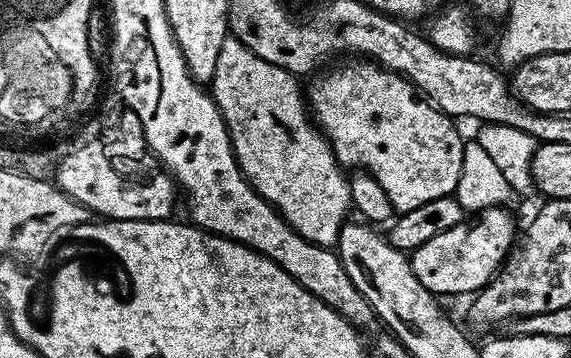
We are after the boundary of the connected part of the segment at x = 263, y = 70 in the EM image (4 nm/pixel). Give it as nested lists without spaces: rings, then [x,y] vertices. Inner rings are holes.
[[[229,38],[217,54],[217,70],[210,80],[209,88],[215,97],[215,105],[227,124],[231,135],[231,145],[243,176],[290,224],[292,230],[301,234],[309,242],[320,244],[323,248],[334,249],[344,224],[348,223],[347,212],[351,207],[351,185],[339,159],[333,154],[330,142],[319,131],[309,115],[305,103],[305,92],[300,81],[291,73],[265,62],[245,47],[240,40]]]

